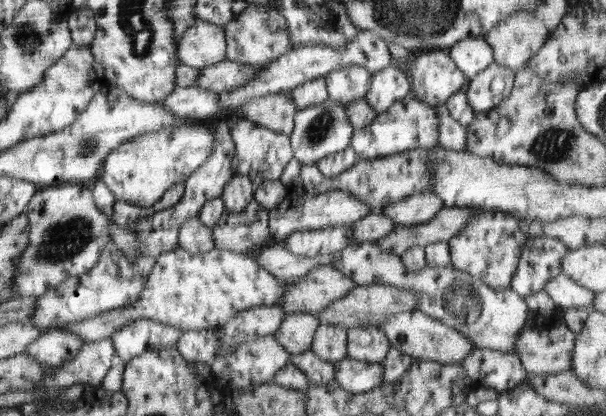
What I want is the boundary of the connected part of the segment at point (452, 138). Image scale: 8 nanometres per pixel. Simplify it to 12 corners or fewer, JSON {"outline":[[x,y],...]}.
{"outline":[[447,105],[435,107],[438,145],[466,150],[467,128],[453,119]]}

